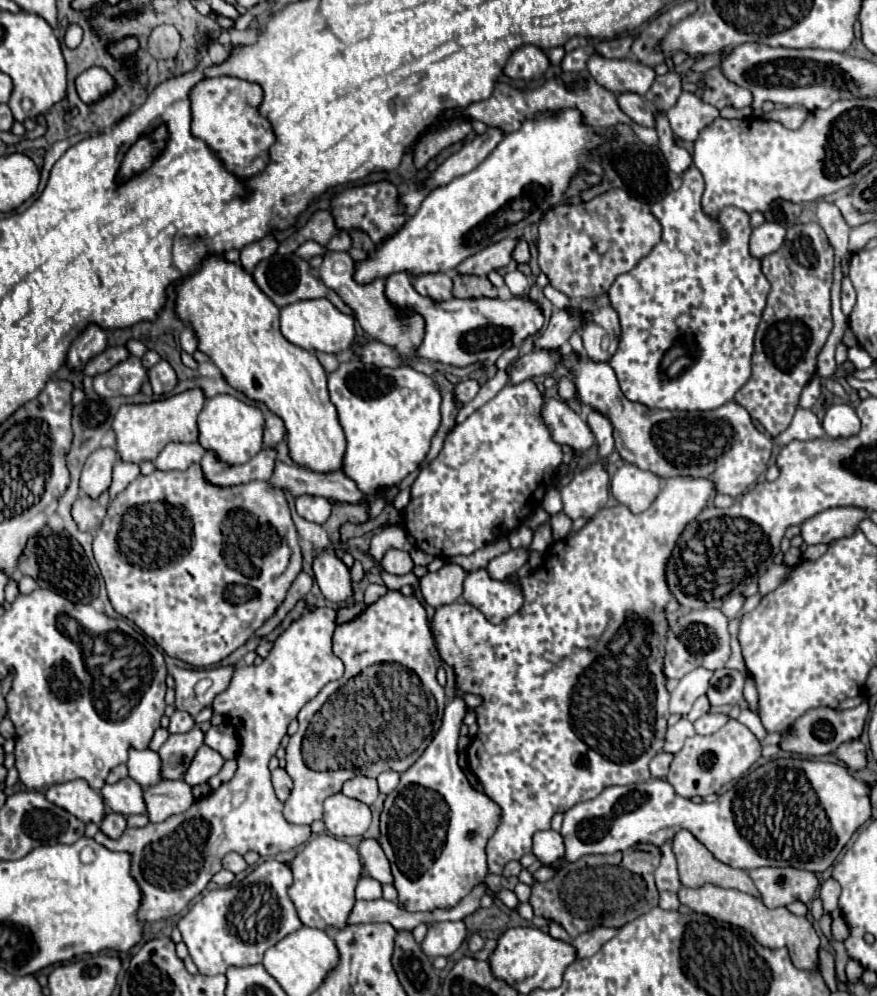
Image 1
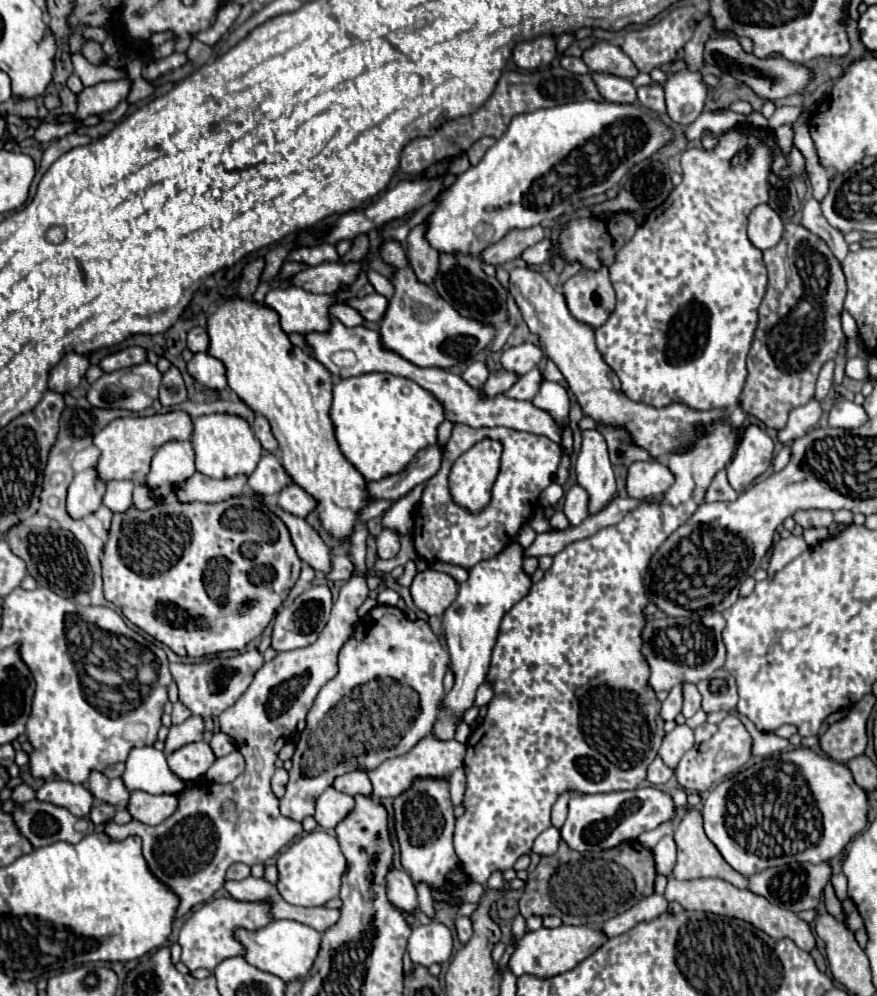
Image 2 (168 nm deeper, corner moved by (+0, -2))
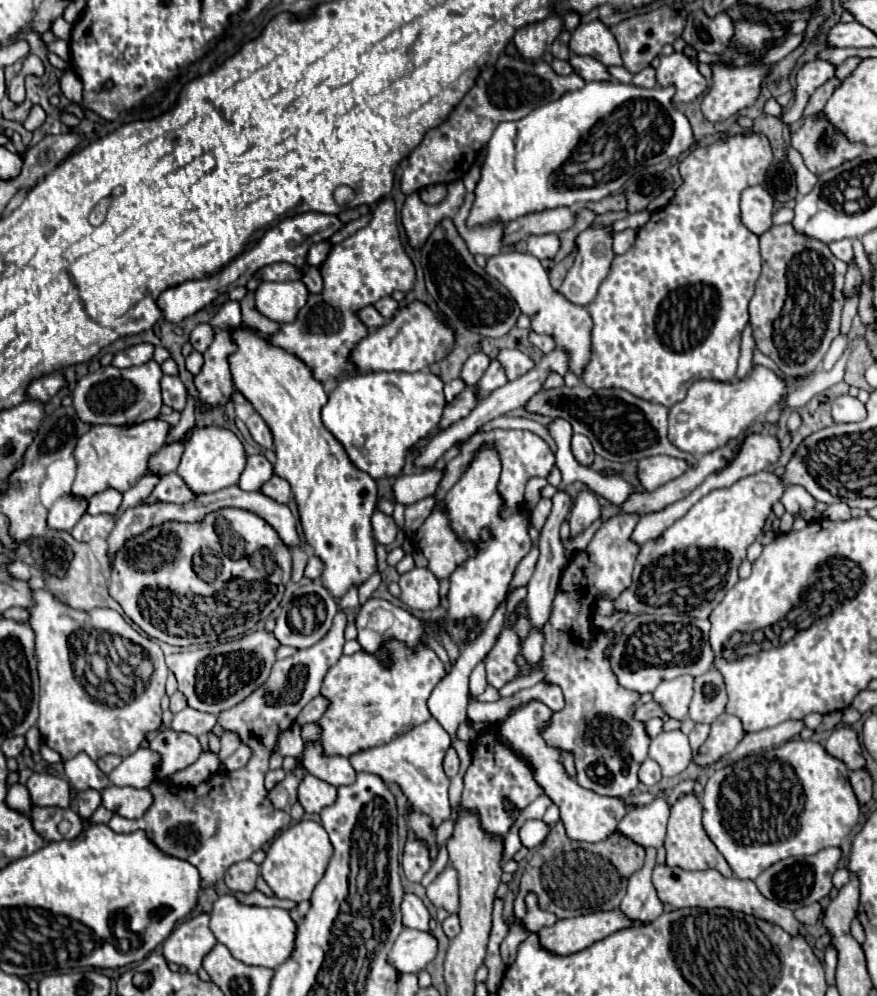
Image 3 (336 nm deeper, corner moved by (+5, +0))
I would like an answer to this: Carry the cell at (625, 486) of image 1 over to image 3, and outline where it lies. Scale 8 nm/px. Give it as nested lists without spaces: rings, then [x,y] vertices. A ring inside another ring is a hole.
[[[655,455],[645,457],[637,463],[637,479],[643,489],[657,489],[671,479],[677,479],[681,473],[685,473],[689,467],[681,459]]]

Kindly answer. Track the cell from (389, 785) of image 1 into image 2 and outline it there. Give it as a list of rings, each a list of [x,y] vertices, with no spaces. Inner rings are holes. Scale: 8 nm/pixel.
[[[434,733],[422,737],[406,755],[394,757],[394,759],[386,759],[384,763],[380,763],[376,769],[368,771],[368,777],[372,781],[372,797],[376,795],[378,799],[382,797],[398,797],[402,795],[402,791],[408,791],[414,783],[414,779],[446,779],[454,773],[454,769],[462,767],[464,761],[464,751],[466,747],[454,739],[450,741],[442,741],[438,739]]]

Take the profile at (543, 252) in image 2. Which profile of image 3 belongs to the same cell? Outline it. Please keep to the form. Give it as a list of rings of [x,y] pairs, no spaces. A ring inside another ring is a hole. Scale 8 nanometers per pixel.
[[[555,233],[549,235],[537,235],[537,237],[529,237],[527,241],[527,251],[537,257],[537,259],[553,259],[555,253],[559,251],[559,239]]]

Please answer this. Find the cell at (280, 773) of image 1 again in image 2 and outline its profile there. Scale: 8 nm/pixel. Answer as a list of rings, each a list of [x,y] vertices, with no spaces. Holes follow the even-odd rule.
[[[276,769],[274,777],[272,777],[272,791],[274,791],[276,797],[284,795],[286,783],[288,783],[288,771],[286,769]]]

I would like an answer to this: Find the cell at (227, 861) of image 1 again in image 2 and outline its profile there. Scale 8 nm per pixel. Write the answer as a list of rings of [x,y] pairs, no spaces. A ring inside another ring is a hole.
[[[234,863],[234,865],[230,865],[228,875],[226,875],[226,879],[234,879],[234,881],[242,881],[242,879],[246,879],[246,877],[250,877],[250,867],[244,865],[244,863]]]

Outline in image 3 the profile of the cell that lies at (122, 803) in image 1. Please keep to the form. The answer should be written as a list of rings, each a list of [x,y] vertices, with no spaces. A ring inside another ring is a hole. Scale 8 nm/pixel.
[[[79,753],[77,757],[65,761],[65,775],[71,787],[77,791],[85,791],[85,789],[103,791],[109,787],[107,775],[85,753]]]

